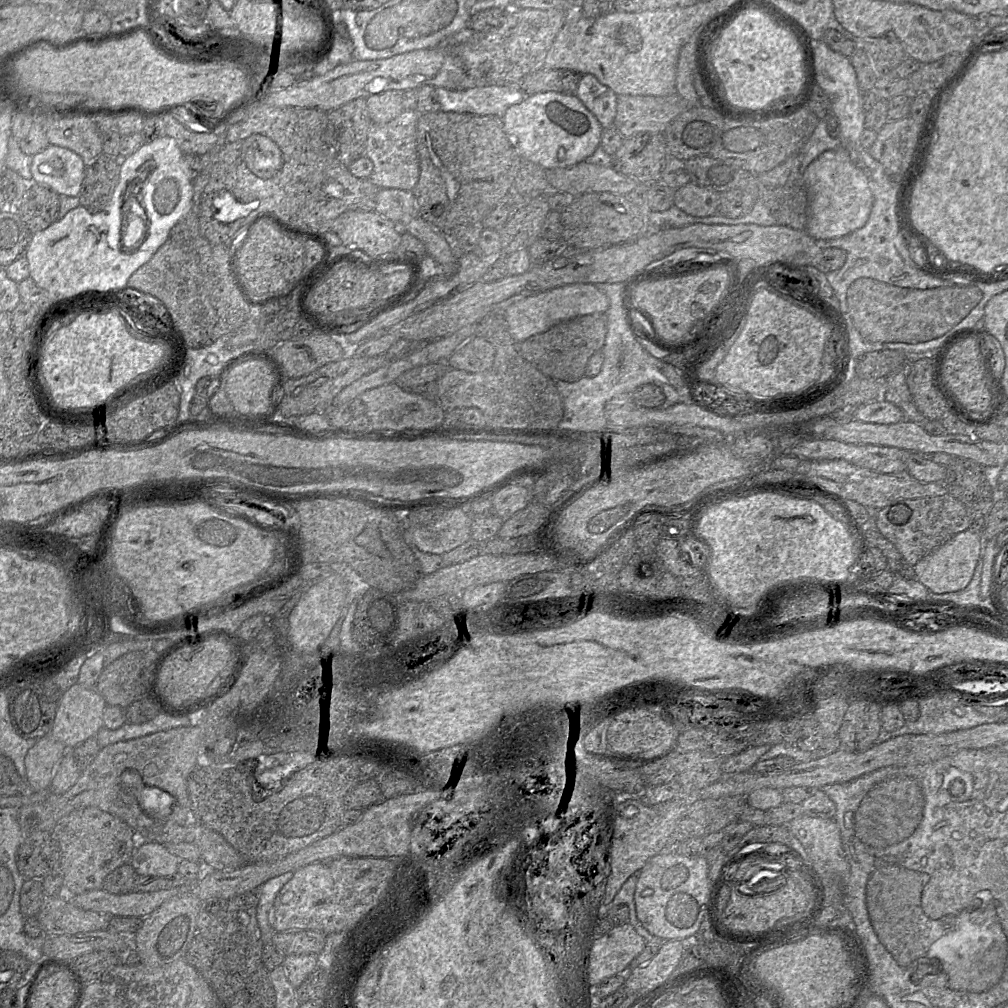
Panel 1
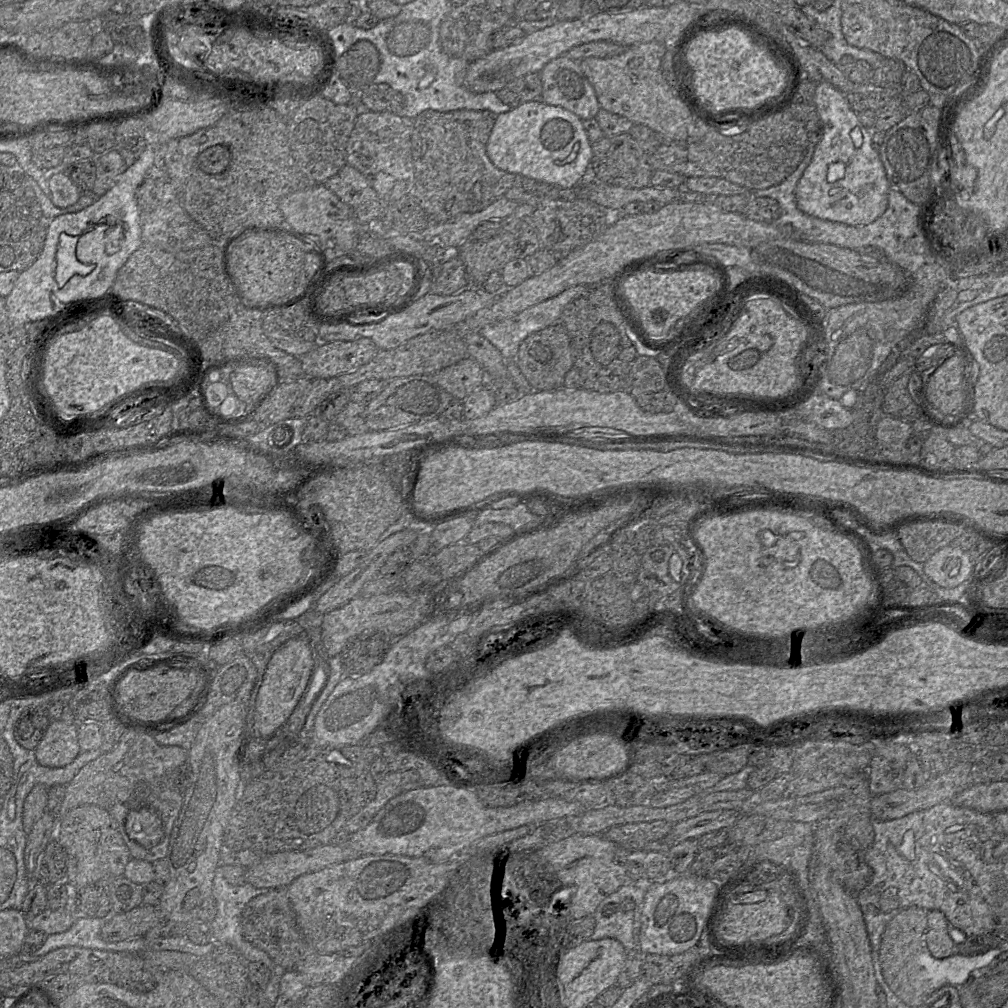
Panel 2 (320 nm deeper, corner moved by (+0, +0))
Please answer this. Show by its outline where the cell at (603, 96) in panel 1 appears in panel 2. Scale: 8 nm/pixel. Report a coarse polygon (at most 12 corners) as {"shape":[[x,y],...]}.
{"shape":[[560,56],[540,75],[544,103],[582,120],[600,105],[579,61]]}

